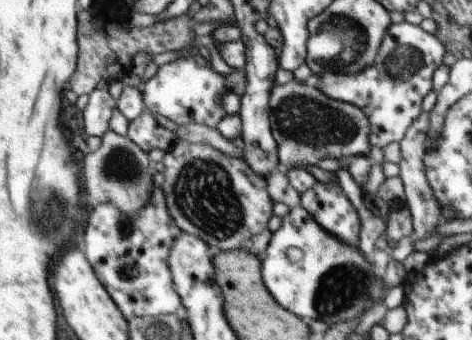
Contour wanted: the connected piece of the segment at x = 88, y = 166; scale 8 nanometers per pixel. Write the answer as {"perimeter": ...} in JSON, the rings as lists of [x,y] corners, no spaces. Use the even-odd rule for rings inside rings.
{"perimeter":[[[108,129],[102,135],[101,146],[97,151],[89,151],[89,155],[83,159],[83,189],[87,195],[89,207],[99,205],[101,201],[107,201],[115,205],[121,213],[133,215],[141,207],[147,205],[157,172],[153,160],[145,153],[129,136],[117,135]]]}

